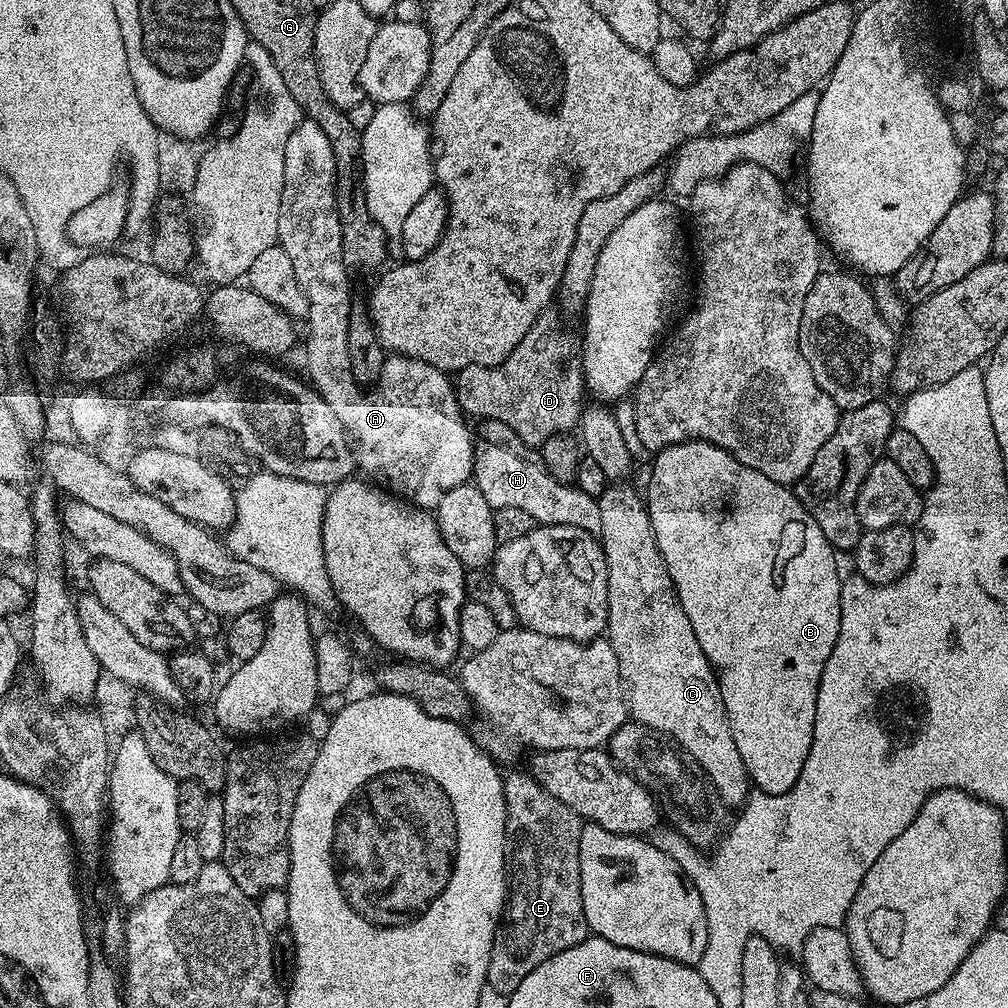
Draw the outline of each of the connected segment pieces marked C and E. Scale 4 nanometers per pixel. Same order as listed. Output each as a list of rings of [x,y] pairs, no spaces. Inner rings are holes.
[[[612,482],[598,499],[598,539],[604,550],[608,571],[606,639],[618,658],[631,719],[637,724],[653,728],[655,732],[667,734],[687,755],[689,752],[692,755],[691,763],[704,771],[724,805],[743,805],[748,799],[750,781],[744,768],[740,768],[740,756],[736,756],[736,748],[732,748],[732,736],[728,736],[724,712],[720,712],[720,696],[716,696],[716,684],[712,684],[712,676],[708,676],[708,664],[704,664],[704,656],[700,656],[700,648],[696,648],[692,628],[688,628],[689,620],[684,620],[684,612],[676,608],[676,587],[658,550],[645,497],[641,493],[639,496],[628,482]]]
[[[527,771],[512,772],[509,776],[507,773],[503,777],[503,782],[504,801],[506,802],[506,826],[504,827],[506,837],[506,907],[500,917],[499,924],[496,926],[494,942],[490,950],[487,987],[498,990],[498,994],[508,997],[511,992],[518,990],[518,982],[522,982],[522,978],[526,978],[526,974],[530,974],[530,970],[542,966],[542,962],[546,962],[546,958],[554,958],[554,954],[562,954],[562,950],[570,950],[574,946],[578,946],[588,939],[590,933],[580,897],[580,830],[582,827],[580,817],[574,810],[570,810],[570,806],[558,802],[558,798],[554,798],[554,794],[546,791]]]

